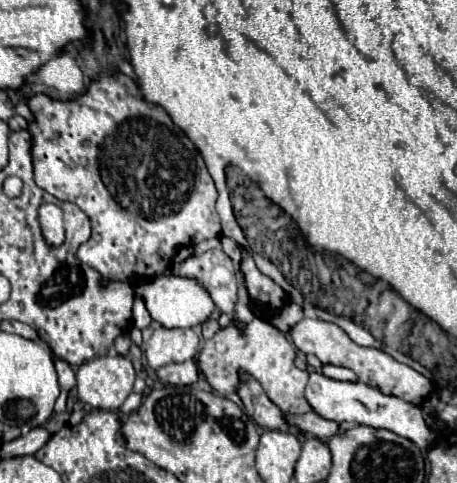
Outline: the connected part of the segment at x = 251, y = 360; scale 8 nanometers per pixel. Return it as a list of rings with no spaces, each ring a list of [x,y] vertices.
[[[254,318],[250,324],[236,326],[230,324],[222,328],[214,338],[200,342],[198,366],[206,376],[210,388],[220,396],[230,396],[238,390],[242,376],[256,378],[268,398],[286,414],[304,414],[310,412],[310,406],[304,398],[304,388],[308,384],[308,372],[294,366],[296,348],[290,340],[272,324]]]

